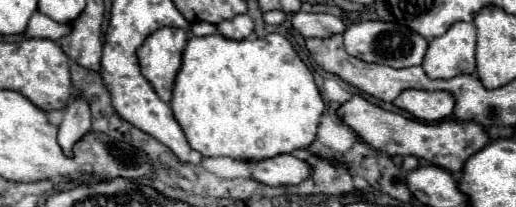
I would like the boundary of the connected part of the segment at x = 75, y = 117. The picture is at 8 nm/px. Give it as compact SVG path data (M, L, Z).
M75 95L71 103L65 107L63 123L59 125L59 145L61 149L71 155L71 147L75 141L79 141L85 133L91 131L91 111L85 97Z

